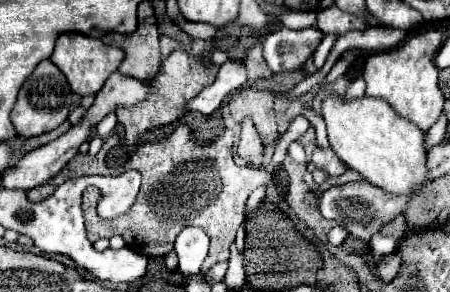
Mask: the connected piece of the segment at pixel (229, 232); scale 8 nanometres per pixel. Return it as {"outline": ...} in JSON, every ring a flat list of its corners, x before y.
{"outline":[[178,124,176,130,172,132,172,136,168,136,166,140,140,144,132,154,126,152,126,142,122,138,118,138,116,134,110,136,108,140,104,140,104,146,100,148,100,152,96,156,92,156,92,154,76,154,70,160,70,164,66,164,66,168,58,176,54,176,46,184,30,190,28,200,32,202,32,200,42,200,42,198,36,198,36,196,50,196,62,182,66,182,70,178,78,178,78,176,86,176,86,174,118,174,118,172,124,172,126,168,136,168,142,174,142,186,140,186,138,198,134,202,134,208,130,208,124,216,118,216,118,218,112,218,112,220,104,220,104,218,100,218,96,214,90,216,90,220,88,220,88,216,86,216,86,224,90,224,90,232,94,236,92,242,96,242,98,238,110,238,110,236,118,234,118,236,122,236,126,240,126,244,132,250,138,250,140,254,166,256,174,248,174,238,180,234,182,228,200,226,210,236,210,244,212,244,210,252,208,252,208,256,206,256,201,267,202,274,210,270,216,262,228,260,230,244,234,242,236,230,238,230,238,218,244,220,244,206,246,206,246,200,248,200,250,192,256,190,258,186,274,188,278,192,278,188,272,182,272,176,264,168,256,170,252,166,240,166,240,164,234,162,234,156,232,156,232,130,224,128,224,132,220,132,220,136,214,142,210,142,206,146,200,146,190,138,190,128,184,126,184,124]]}

